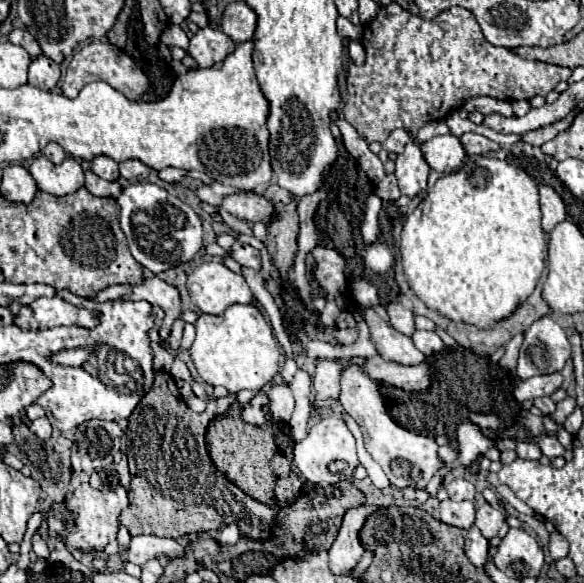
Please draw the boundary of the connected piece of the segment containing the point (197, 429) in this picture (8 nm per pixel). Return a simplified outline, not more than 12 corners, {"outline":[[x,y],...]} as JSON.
{"outline":[[173,377],[131,413],[131,537],[271,539],[277,509],[207,453],[235,399],[185,405]]}

